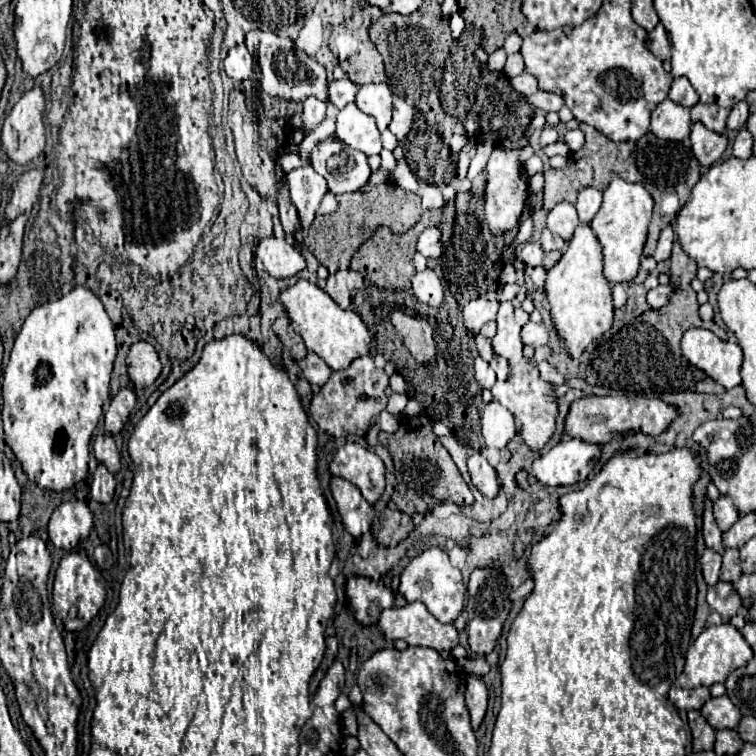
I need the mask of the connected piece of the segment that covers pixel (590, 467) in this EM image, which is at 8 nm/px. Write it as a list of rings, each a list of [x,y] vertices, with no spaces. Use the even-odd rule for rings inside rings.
[[[564,437],[532,463],[532,475],[544,485],[574,485],[588,479],[600,461],[600,445]]]

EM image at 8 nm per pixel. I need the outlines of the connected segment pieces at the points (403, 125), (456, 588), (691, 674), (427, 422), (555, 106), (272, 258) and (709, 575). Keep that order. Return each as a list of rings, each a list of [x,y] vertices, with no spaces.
[[[394,95],[394,117],[390,123],[390,131],[398,137],[398,141],[402,143],[410,131],[414,121],[416,109],[408,104],[404,99],[400,99],[398,95]]]
[[[430,547],[426,549],[422,555],[414,557],[402,577],[400,577],[400,587],[398,593],[404,595],[404,599],[408,603],[420,601],[428,607],[428,611],[442,623],[454,623],[454,619],[458,617],[460,609],[464,607],[464,593],[466,593],[466,585],[462,583],[462,575],[458,569],[452,567],[450,559],[448,559],[448,551],[440,549],[440,547]]]
[[[714,625],[714,627],[706,627],[698,639],[690,645],[688,653],[686,653],[686,665],[684,671],[680,673],[680,677],[676,679],[678,685],[682,689],[694,689],[694,687],[710,687],[714,683],[724,683],[728,673],[732,673],[734,669],[738,669],[740,665],[746,665],[752,659],[752,649],[750,645],[744,641],[744,637],[740,635],[740,631],[732,625]]]
[[[418,415],[406,423],[402,423],[396,433],[380,433],[380,437],[378,437],[380,443],[388,447],[390,455],[394,459],[394,467],[396,467],[398,485],[394,489],[392,503],[396,505],[398,511],[402,511],[406,515],[412,515],[416,511],[420,515],[424,515],[438,501],[444,501],[444,499],[450,499],[456,505],[472,505],[472,501],[474,501],[474,497],[472,497],[468,485],[464,483],[458,467],[454,465],[452,457],[440,445],[438,437],[432,433],[432,427],[434,427],[434,421],[430,417]]]
[[[536,91],[534,95],[528,97],[528,103],[536,109],[542,109],[542,111],[560,111],[560,107],[564,105],[562,97],[556,95],[556,93],[548,93],[548,91]]]
[[[276,237],[262,239],[254,247],[254,257],[260,259],[264,269],[276,279],[292,277],[306,267],[302,253],[294,245]]]
[[[704,549],[702,557],[700,557],[700,567],[704,573],[704,581],[706,585],[714,585],[718,583],[718,575],[720,575],[720,565],[722,565],[722,557],[718,551],[712,549]]]

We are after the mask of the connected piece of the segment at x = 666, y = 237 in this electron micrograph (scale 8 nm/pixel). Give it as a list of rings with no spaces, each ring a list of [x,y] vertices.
[[[672,225],[664,227],[662,233],[660,233],[660,239],[658,239],[658,247],[656,247],[656,253],[654,253],[654,259],[660,263],[660,261],[666,261],[670,257],[670,249],[672,249],[672,239],[674,239],[674,229]]]

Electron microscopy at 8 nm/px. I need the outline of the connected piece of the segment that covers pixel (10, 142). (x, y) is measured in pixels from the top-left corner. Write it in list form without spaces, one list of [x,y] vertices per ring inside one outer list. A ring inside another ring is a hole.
[[[32,87],[14,105],[12,113],[2,123],[2,147],[16,163],[28,163],[44,149],[42,113],[46,99],[42,87]]]

